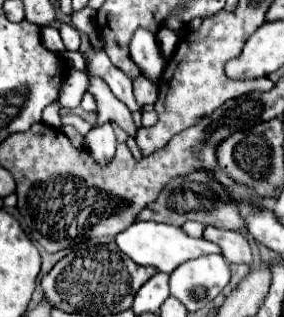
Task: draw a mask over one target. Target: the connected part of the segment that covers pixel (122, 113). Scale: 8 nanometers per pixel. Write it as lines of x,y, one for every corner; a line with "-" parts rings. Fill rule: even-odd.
91,77
89,93
93,93
93,97
99,103
99,107
97,107
97,115
99,116
94,127
103,125
105,121
111,121
111,123
117,123
129,137
137,137
137,127
133,123
131,111
127,109
125,103
121,103
111,93
111,89
107,89
107,85
101,77

